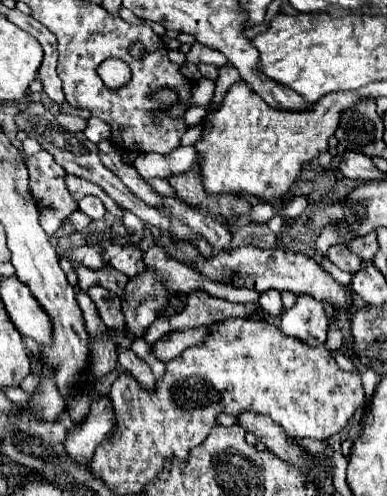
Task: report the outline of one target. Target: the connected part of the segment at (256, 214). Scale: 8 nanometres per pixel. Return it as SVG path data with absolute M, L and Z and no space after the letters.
M258 203L258 205L252 209L252 221L256 221L256 223L266 223L274 213L276 213L276 209L274 209L270 203Z

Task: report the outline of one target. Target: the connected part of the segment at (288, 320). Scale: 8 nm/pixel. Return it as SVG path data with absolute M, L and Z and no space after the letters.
M300 295L296 305L284 311L280 319L282 333L296 337L310 347L318 347L326 343L326 331L328 331L328 319L324 315L322 303L316 299L310 299L308 295Z

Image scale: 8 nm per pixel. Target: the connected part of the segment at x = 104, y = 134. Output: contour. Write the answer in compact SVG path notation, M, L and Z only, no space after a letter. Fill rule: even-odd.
M90 117L90 119L88 119L88 127L84 129L84 135L86 135L86 137L88 137L90 141L98 143L98 141L104 141L104 139L110 139L112 131L110 131L110 125L108 125L108 123L104 123L102 119L96 119L96 117Z

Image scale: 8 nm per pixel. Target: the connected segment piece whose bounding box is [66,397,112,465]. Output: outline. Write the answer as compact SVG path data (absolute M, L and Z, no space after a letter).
M108 397L98 399L90 409L90 419L82 427L70 427L66 439L66 451L76 463L90 463L94 449L102 443L106 433L112 429L112 405Z

